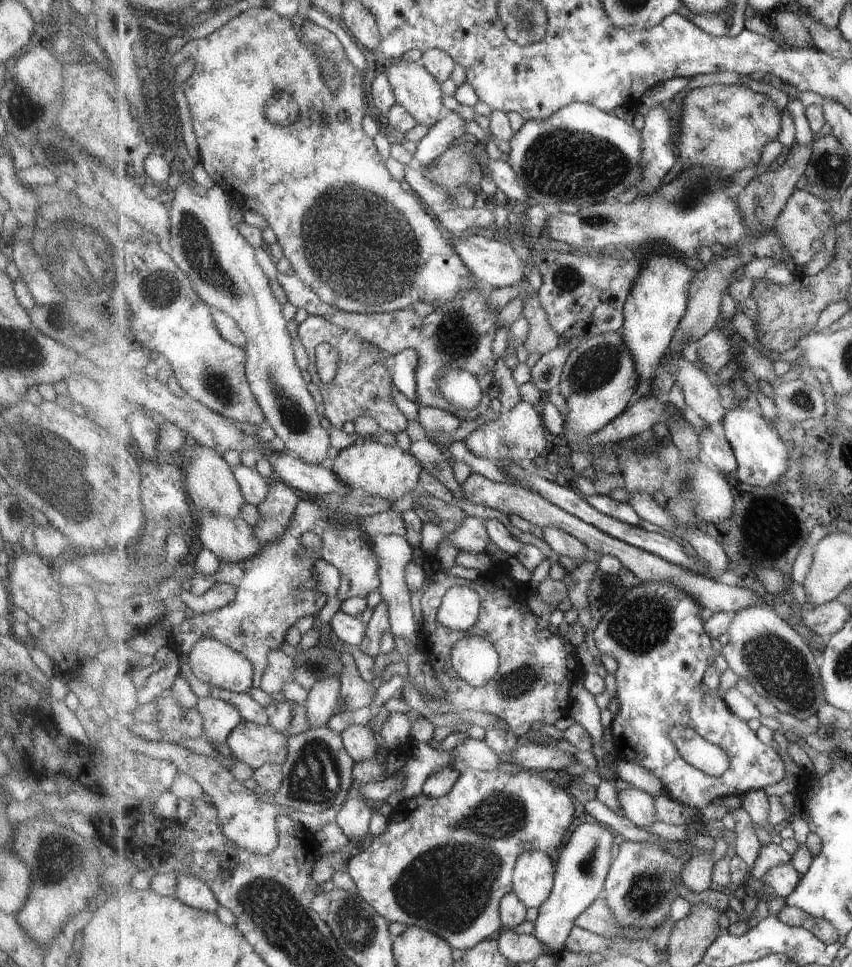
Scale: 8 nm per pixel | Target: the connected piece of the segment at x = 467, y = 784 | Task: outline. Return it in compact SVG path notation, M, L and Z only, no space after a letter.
M523 768L516 772L515 770L513 772L503 772L503 770L466 771L461 774L462 776L457 784L455 784L453 790L446 796L436 798L423 794L413 799L406 799L404 804L399 806L399 809L393 810L388 816L390 824L387 832L383 836L373 838L368 849L357 851L351 860L348 874L356 883L360 898L365 899L367 904L370 904L381 916L384 916L390 922L401 922L401 924L405 924L407 927L417 926L429 930L429 932L435 932L441 938L448 941L453 948L468 951L475 948L481 941L495 936L497 931L501 932L504 928L501 920L500 904L505 896L513 890L514 868L521 854L527 852L527 850L541 850L541 852L545 852L549 856L558 853L563 848L565 840L568 839L569 828L571 828L571 824L575 820L575 814L577 814L577 806L575 806L576 798L568 792L564 784L557 783L555 780L545 780L543 776Z

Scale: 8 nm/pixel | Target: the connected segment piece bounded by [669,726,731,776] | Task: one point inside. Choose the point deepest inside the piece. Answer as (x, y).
(711, 759)

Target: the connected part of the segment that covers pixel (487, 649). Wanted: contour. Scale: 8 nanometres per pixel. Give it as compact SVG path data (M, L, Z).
M479 636L461 638L453 645L448 662L461 680L477 688L491 681L500 666L494 646Z

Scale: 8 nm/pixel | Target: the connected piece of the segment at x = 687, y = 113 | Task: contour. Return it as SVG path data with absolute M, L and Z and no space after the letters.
M741 84L713 85L691 89L677 99L679 138L677 154L682 170L689 168L711 168L719 170L723 176L731 175L748 167L755 167L761 160L763 146L777 141L781 132L781 110L767 94L754 92Z

